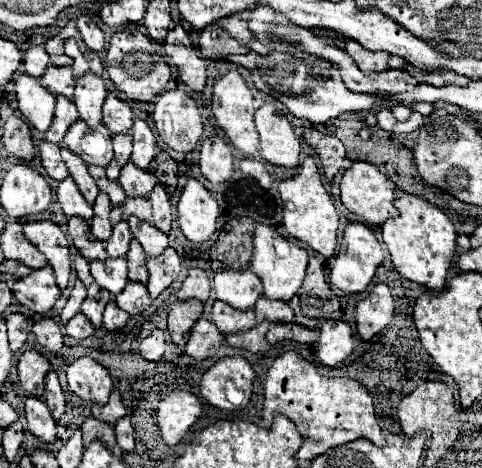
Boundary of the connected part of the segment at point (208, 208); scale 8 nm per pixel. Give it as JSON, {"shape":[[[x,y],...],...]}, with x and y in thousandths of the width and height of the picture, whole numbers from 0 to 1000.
{"shape":[[[396,378],[367,434],[367,459],[380,502],[405,519],[417,519],[446,494],[454,434],[413,382]]]}

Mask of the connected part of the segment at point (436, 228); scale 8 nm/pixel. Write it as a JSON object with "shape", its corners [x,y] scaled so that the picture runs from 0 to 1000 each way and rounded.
{"shape":[[[836,412],[828,425],[820,425],[820,442],[828,447],[832,459],[824,468],[799,472],[790,485],[795,515],[803,519],[820,575],[840,596],[853,596],[890,618],[915,622],[923,609],[927,575],[944,541],[948,494],[944,494],[940,472],[907,438],[890,434],[873,417]]]}

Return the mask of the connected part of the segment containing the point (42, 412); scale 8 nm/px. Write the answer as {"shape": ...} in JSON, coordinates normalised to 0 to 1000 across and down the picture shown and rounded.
{"shape":[[[56,848],[52,857],[52,891],[60,921],[81,934],[85,942],[110,947],[118,934],[118,900],[110,895],[102,870],[77,853],[77,848]]]}

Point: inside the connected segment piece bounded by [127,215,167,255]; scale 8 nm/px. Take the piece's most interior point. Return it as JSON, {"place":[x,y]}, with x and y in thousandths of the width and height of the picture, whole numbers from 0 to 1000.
{"place":[320,515]}

